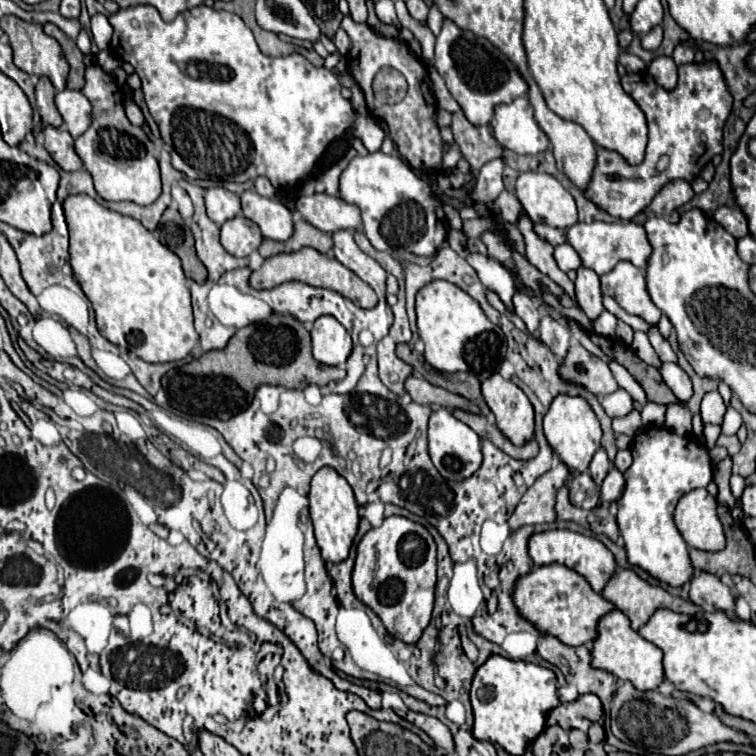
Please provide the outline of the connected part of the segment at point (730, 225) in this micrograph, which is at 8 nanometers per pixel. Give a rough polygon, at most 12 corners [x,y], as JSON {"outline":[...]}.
{"outline":[[719,206],[713,212],[733,238],[749,234],[747,218],[739,208]]}

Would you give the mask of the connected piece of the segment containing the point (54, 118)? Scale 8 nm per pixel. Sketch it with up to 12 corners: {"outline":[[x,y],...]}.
{"outline":[[41,76],[35,86],[43,122],[61,126],[53,102],[55,88]]}

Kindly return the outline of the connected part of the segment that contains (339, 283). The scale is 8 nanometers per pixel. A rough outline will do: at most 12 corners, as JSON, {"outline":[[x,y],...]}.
{"outline":[[313,248],[277,254],[249,278],[257,290],[299,280],[359,308],[375,292],[339,260]]}

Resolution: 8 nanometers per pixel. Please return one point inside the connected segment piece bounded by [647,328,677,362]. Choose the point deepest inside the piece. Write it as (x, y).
(664, 351)

